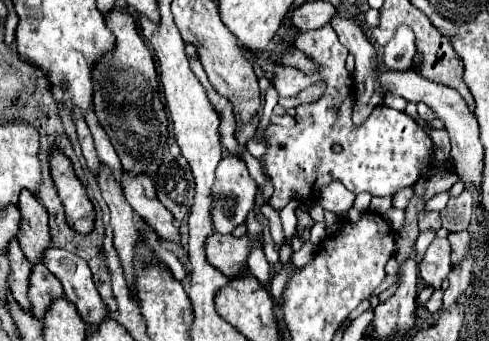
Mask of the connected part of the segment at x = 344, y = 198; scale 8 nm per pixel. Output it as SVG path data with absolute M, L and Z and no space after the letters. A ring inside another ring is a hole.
M333 181L318 196L319 203L324 210L341 215L348 212L354 205L356 195L348 191L340 181Z

